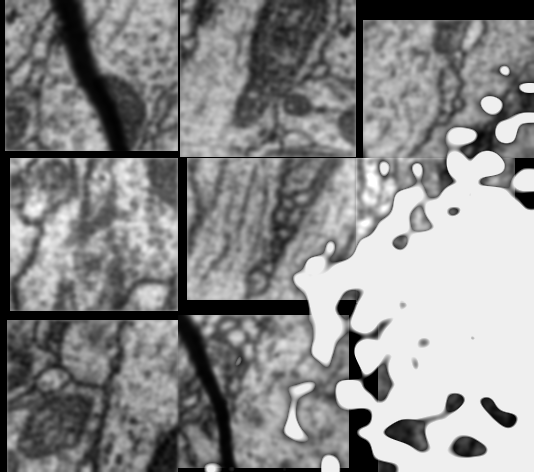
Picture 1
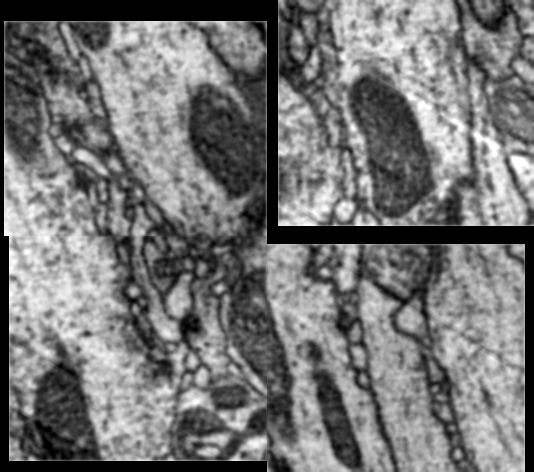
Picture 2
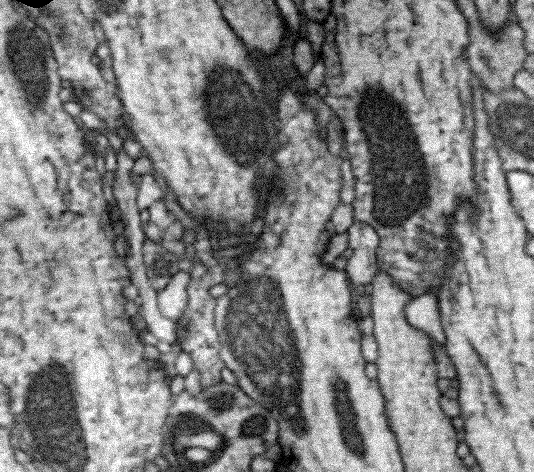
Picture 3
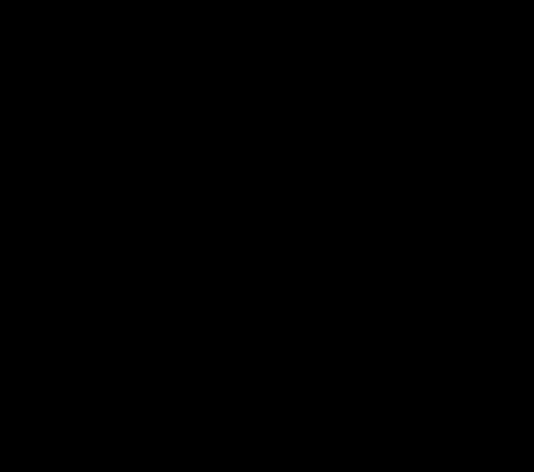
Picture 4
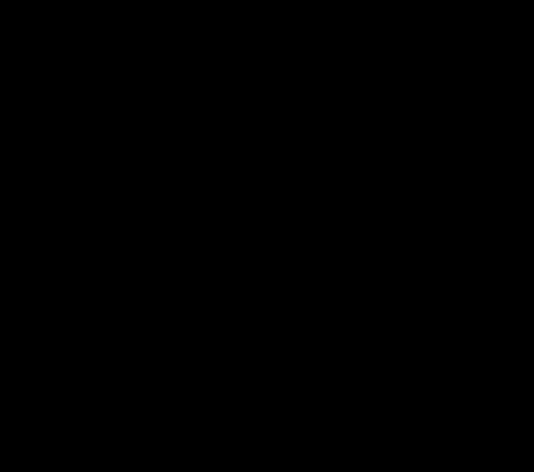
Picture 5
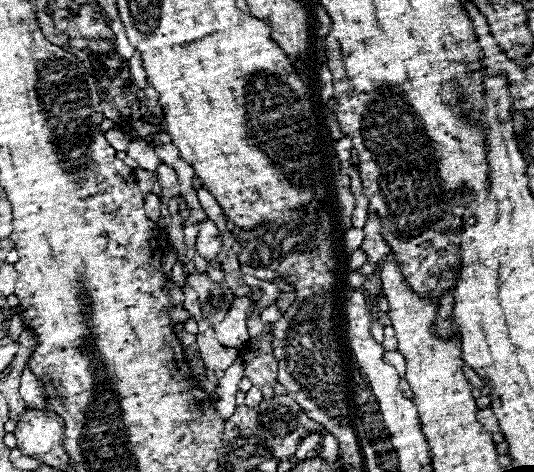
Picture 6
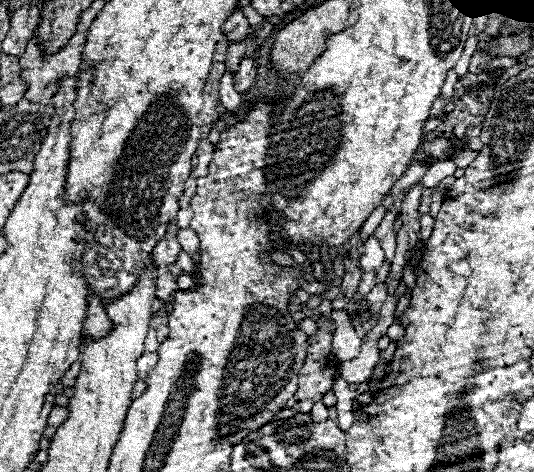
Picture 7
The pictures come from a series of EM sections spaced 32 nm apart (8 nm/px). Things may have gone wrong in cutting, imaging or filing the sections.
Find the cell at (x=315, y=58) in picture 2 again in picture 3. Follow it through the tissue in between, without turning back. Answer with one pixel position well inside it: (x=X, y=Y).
(x=315, y=80)

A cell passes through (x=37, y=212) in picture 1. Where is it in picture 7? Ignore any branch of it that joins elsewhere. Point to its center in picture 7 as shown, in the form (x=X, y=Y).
(x=4, y=192)

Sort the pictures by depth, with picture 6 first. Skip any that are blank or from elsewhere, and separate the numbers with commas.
6, 7, 2, 3, 1

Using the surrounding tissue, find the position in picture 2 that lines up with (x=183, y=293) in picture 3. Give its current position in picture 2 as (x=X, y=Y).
(x=187, y=291)

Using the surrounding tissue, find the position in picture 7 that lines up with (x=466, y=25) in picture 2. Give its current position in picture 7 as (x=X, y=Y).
(x=77, y=48)

